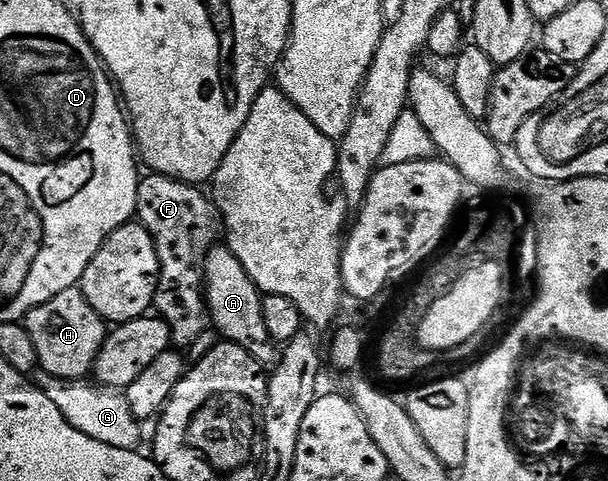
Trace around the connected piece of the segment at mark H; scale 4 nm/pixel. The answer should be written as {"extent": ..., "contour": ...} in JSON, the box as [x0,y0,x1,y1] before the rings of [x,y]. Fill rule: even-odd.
{"extent":[26,287,109,381],"contour":[[[79,287],[62,290],[50,302],[31,308],[26,317],[26,327],[30,338],[34,338],[34,350],[38,350],[40,368],[56,378],[83,381],[84,376],[96,367],[96,359],[109,334],[109,325],[86,302]]]}

